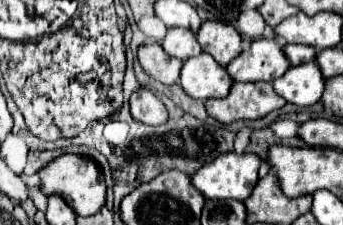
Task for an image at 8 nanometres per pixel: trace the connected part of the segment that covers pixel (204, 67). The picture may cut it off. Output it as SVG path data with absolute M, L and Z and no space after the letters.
M201 53L193 59L187 59L181 69L179 85L193 99L211 99L225 97L229 93L233 79L227 69L221 67L211 55Z

